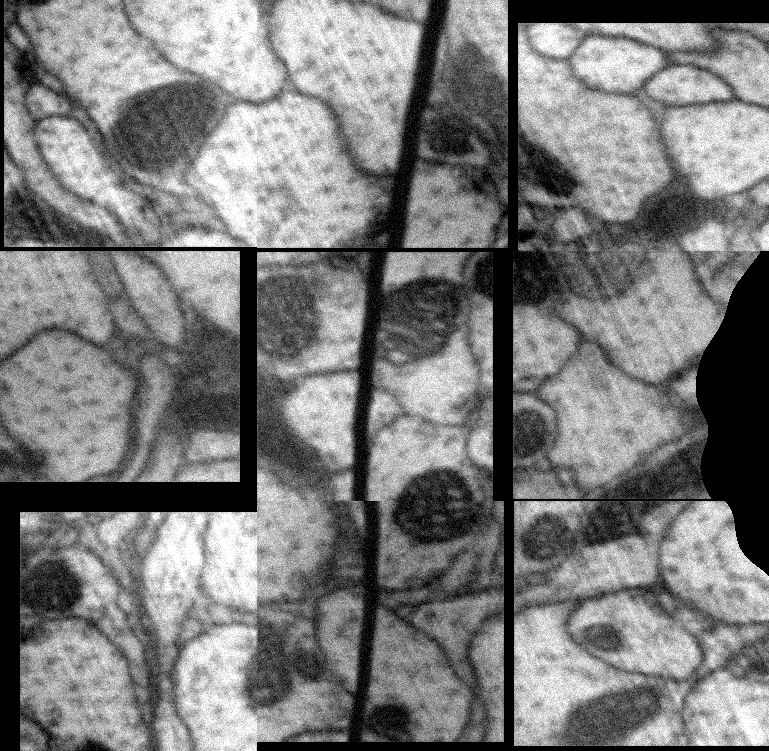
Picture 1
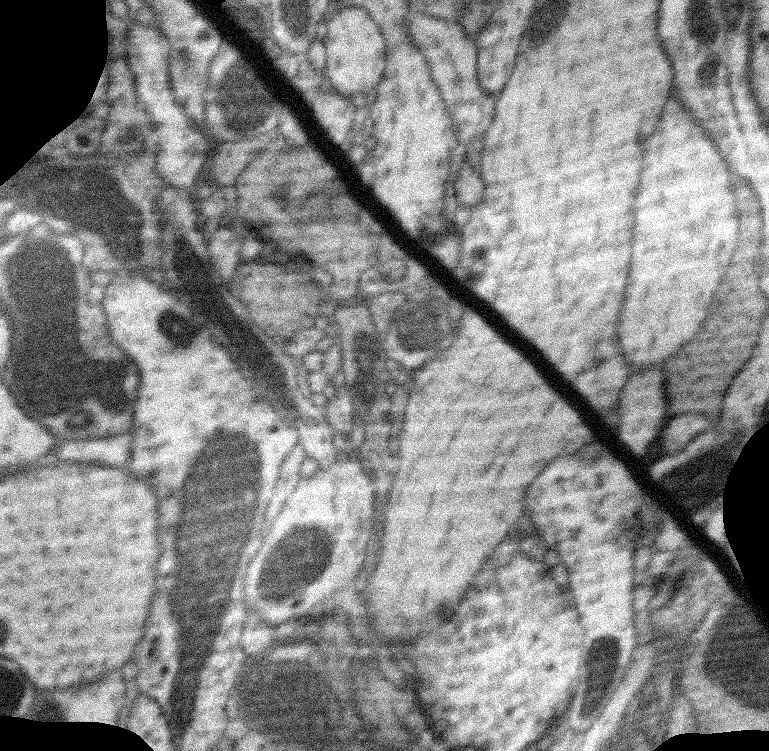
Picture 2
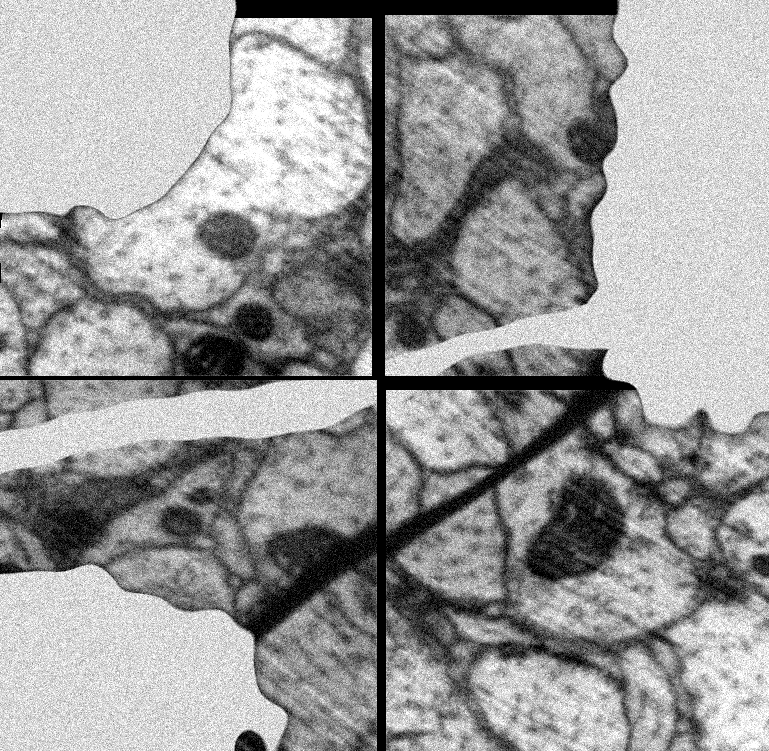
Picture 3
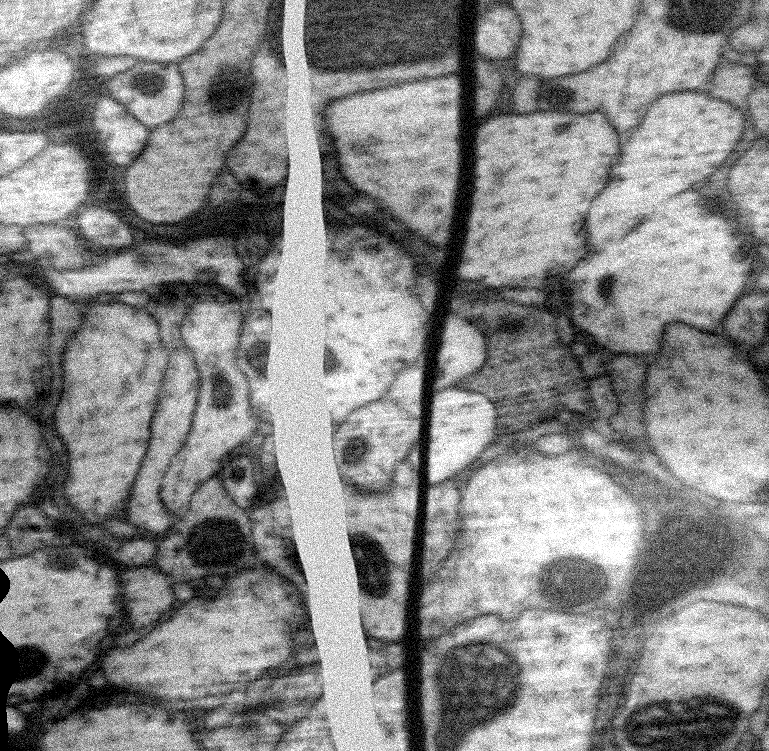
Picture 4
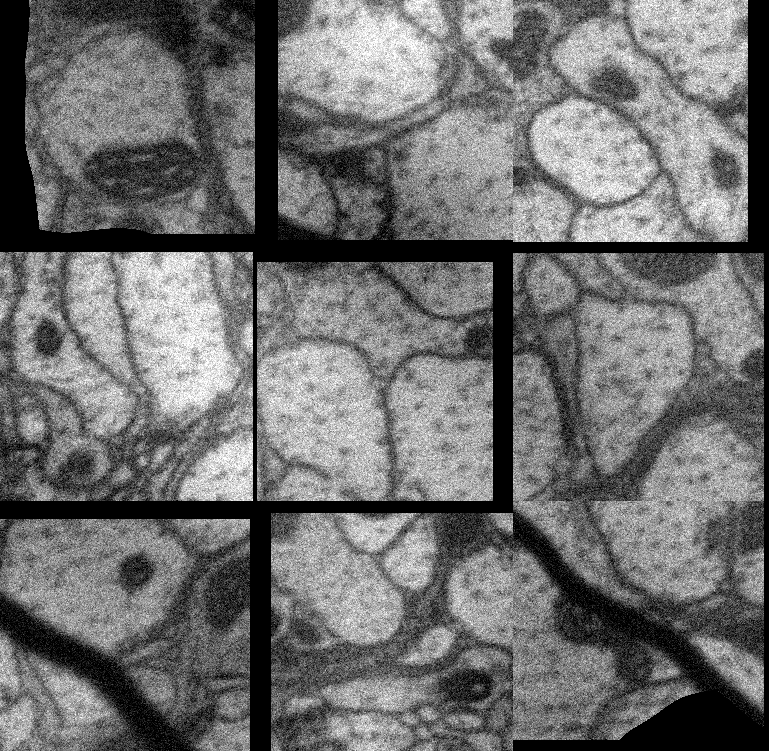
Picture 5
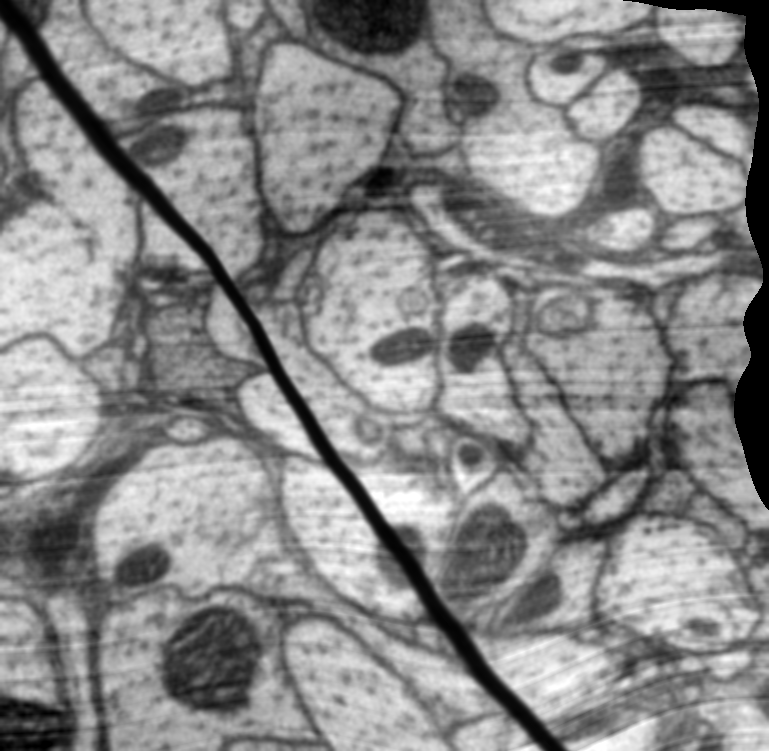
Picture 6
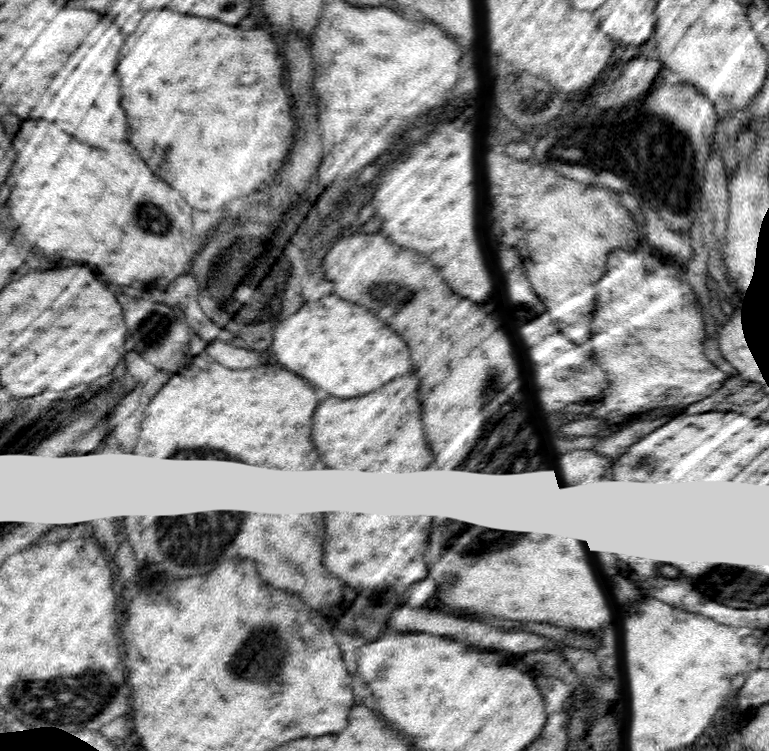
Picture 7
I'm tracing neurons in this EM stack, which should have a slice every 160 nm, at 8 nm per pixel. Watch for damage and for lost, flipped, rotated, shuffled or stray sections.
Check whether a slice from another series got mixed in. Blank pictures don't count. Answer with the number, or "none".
2

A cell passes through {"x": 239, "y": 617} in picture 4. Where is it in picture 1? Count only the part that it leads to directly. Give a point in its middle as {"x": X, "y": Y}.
{"x": 623, "y": 628}

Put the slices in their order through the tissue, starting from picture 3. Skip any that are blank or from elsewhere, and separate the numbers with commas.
3, 7, 5, 4, 6, 1

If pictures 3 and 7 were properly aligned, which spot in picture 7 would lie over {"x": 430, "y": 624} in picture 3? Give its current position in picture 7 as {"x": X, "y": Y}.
{"x": 334, "y": 623}

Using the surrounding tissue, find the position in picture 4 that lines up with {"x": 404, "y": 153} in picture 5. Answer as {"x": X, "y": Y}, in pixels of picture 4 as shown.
{"x": 188, "y": 730}

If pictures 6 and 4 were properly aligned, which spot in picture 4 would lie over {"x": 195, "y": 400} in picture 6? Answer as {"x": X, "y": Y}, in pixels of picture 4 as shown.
{"x": 533, "y": 415}

